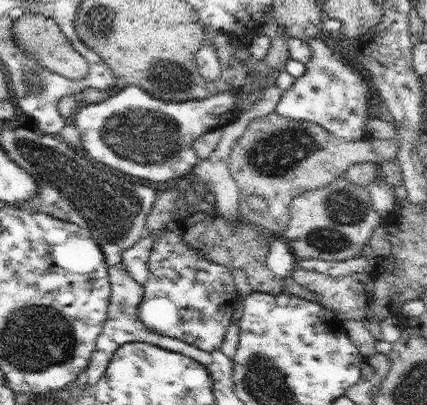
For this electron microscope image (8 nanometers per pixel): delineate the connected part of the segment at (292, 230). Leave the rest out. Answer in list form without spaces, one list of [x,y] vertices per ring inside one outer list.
[[[344,173],[333,183],[304,191],[291,200],[290,218],[284,237],[297,260],[343,261],[358,255],[384,222],[385,219],[373,207],[368,186],[351,183]]]

